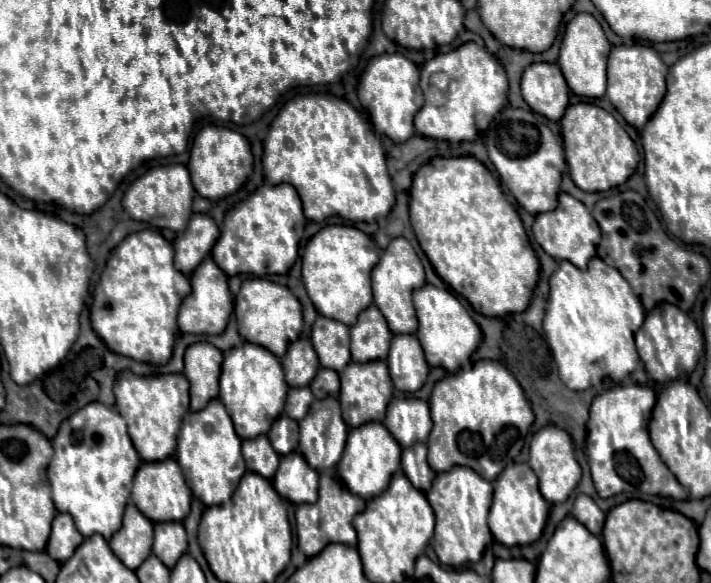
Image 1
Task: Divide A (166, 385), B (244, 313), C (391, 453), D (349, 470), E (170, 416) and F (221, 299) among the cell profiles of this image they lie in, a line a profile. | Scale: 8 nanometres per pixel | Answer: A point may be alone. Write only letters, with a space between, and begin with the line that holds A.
A E
B
C D
F

